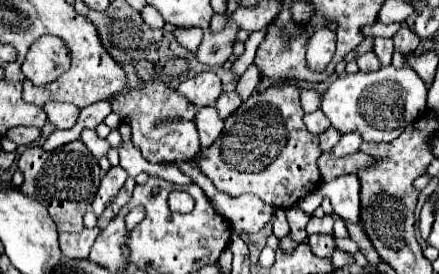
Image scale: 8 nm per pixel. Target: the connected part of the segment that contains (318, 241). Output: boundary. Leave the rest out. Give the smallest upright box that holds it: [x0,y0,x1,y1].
[310,235,334,257]

